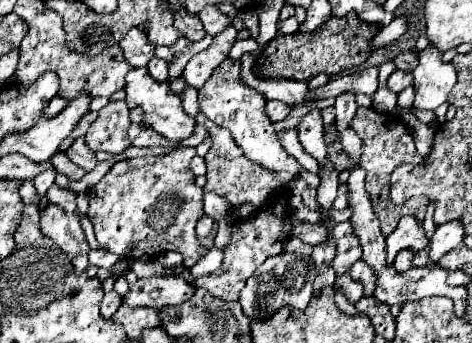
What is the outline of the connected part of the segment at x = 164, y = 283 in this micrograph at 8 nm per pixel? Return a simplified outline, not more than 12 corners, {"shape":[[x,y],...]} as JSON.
{"shape":[[137,278],[123,304],[161,308],[193,294],[185,278]]}

